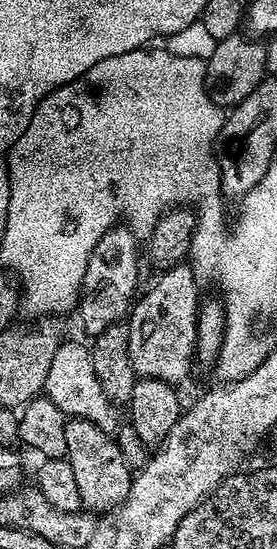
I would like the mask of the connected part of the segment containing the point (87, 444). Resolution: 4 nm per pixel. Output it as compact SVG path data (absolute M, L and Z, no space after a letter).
M70 417L64 436L68 438L68 464L72 467L72 476L76 478L82 509L102 515L121 505L130 490L132 471L128 463L124 463L124 455L120 455L117 440L96 422L84 417Z

